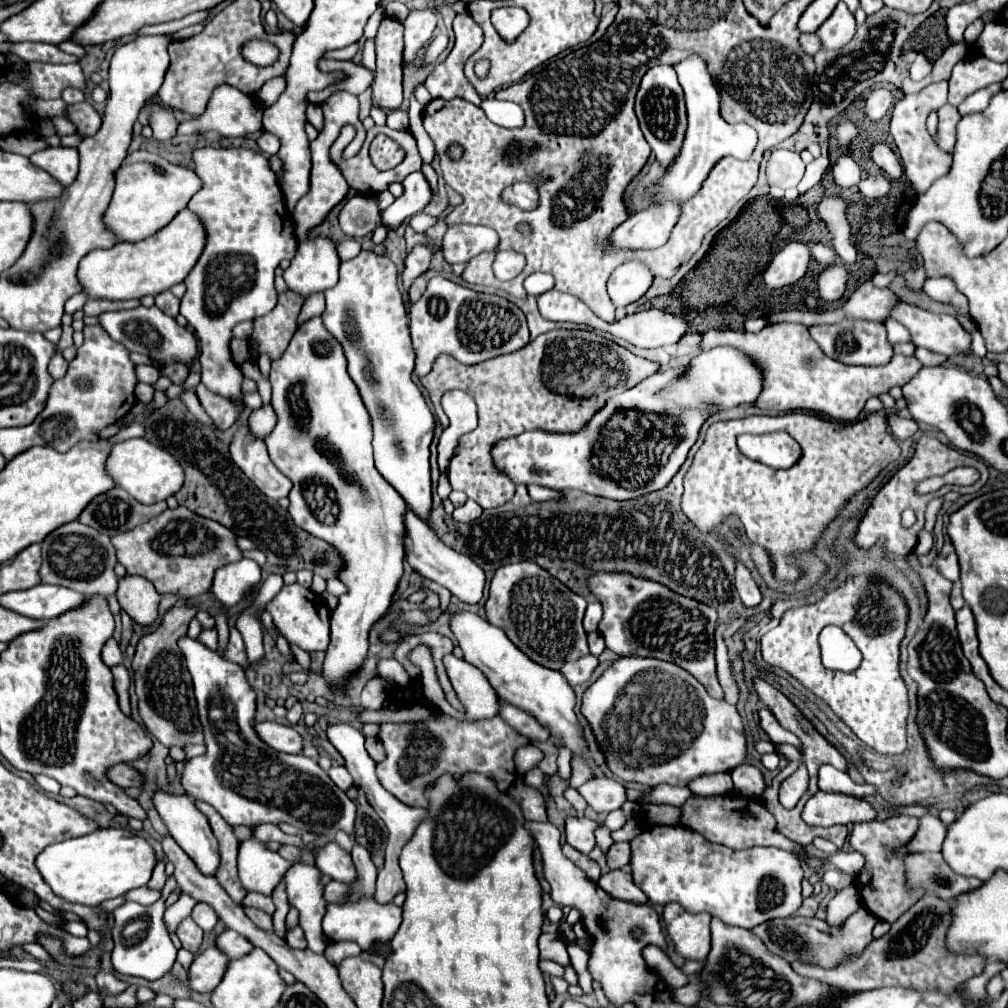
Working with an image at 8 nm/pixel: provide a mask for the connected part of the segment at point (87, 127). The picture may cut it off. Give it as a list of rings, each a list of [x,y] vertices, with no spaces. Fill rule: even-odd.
[[[78,103],[78,105],[70,105],[68,107],[68,119],[78,127],[80,133],[84,133],[86,137],[94,135],[100,129],[100,115],[98,111],[90,105],[90,103]]]

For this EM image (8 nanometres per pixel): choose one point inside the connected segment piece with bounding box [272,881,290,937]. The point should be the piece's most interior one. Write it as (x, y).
(280, 901)

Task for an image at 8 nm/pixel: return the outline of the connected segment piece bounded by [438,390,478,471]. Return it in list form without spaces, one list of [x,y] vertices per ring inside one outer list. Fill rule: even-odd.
[[[461,390],[446,392],[441,399],[441,405],[450,419],[450,427],[442,433],[438,443],[438,467],[440,471],[446,471],[454,449],[458,447],[458,439],[476,429],[478,414],[474,399]]]

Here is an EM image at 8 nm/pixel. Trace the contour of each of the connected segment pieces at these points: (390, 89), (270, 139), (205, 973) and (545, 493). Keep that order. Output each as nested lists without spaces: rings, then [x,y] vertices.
[[[384,17],[374,39],[376,41],[376,71],[372,81],[374,105],[388,111],[398,109],[403,101],[403,33],[402,23]]]
[[[264,133],[264,135],[258,139],[258,145],[260,145],[260,149],[262,149],[266,155],[276,155],[276,151],[278,151],[278,147],[280,147],[280,141],[278,141],[274,135]]]
[[[208,947],[198,953],[188,969],[188,987],[196,993],[212,993],[222,981],[228,957],[218,947]]]
[[[530,485],[528,487],[530,497],[534,497],[536,501],[546,501],[546,499],[562,499],[562,493],[548,489],[548,487],[538,487],[538,485]]]

